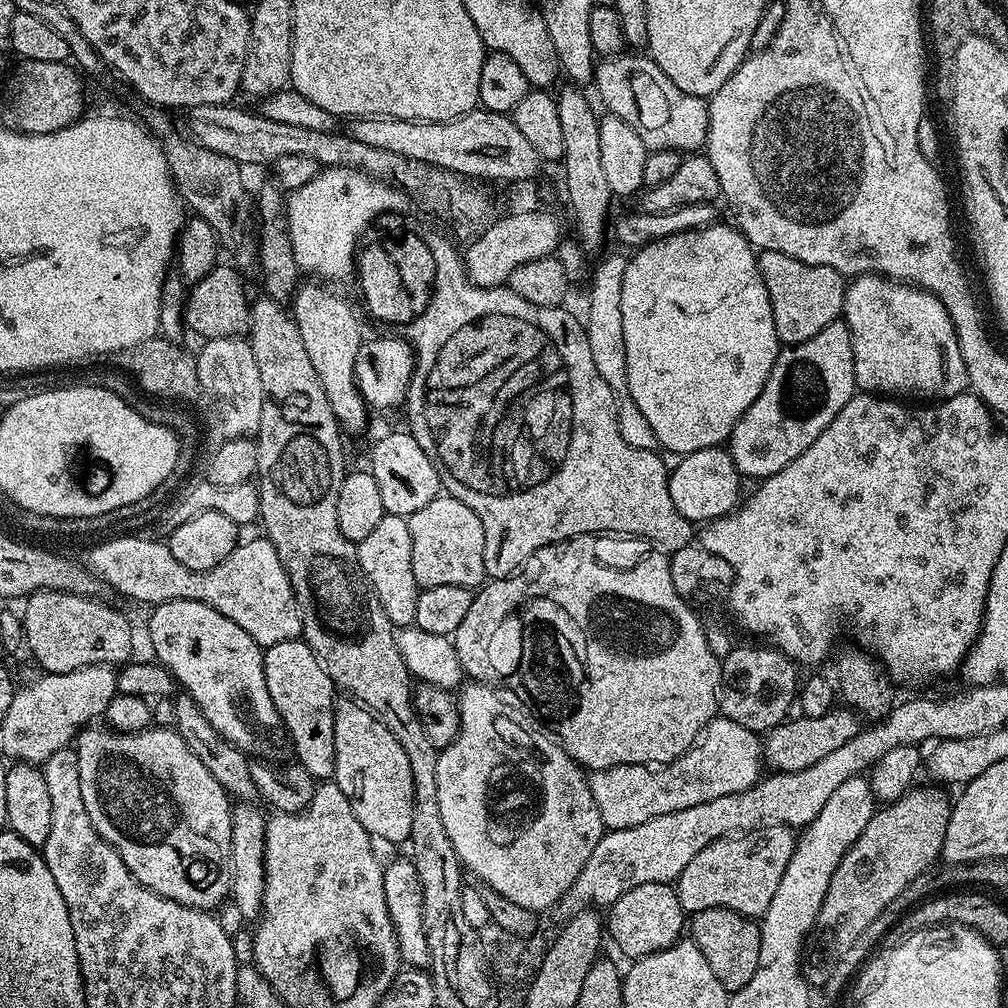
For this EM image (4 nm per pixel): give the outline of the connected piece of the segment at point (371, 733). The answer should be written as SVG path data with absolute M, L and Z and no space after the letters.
M340 698L336 702L336 709L334 710L334 758L336 759L334 782L340 787L342 794L346 794L358 822L362 822L362 826L368 831L368 835L377 841L389 840L392 844L405 843L410 834L410 818L414 814L414 778L410 774L410 758L406 758L406 750L402 750L398 738L394 738L392 731L370 709L365 708L363 704L351 698Z

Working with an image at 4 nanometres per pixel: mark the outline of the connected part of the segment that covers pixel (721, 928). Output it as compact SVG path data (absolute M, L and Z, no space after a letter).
M711 908L695 913L688 924L689 937L702 950L710 970L730 994L737 992L757 973L761 953L759 925L747 916L737 914L729 908Z

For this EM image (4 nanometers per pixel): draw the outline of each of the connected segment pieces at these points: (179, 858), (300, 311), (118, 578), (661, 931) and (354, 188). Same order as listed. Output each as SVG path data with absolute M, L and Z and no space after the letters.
M107 726L96 727L81 728L74 741L78 754L78 779L82 782L82 802L86 802L86 814L90 814L90 822L94 830L98 830L100 837L111 848L116 849L122 862L126 862L126 870L130 870L130 874L134 874L134 878L138 878L142 886L154 890L154 894L162 898L170 898L187 908L219 909L229 899L232 886L232 804L218 778L214 778L214 774L210 774L210 770L206 770L206 766L198 762L198 754L194 754L194 750L186 746L180 733L171 727L168 729L153 726L145 728L142 732L117 732Z
M324 282L301 283L296 289L295 296L290 301L290 315L296 321L298 334L302 334L302 342L306 346L306 355L310 357L310 363L314 365L314 374L318 374L318 382L330 402L330 410L334 414L336 423L345 433L360 432L368 424L370 409L364 402L364 398L356 385L354 374L354 362L358 358L358 350L362 343L360 336L360 324L356 321L356 312L336 292L331 292L329 285Z
M116 536L113 540L108 540L105 544L90 549L86 564L107 587L109 584L114 591L121 592L122 595L129 596L130 599L137 600L140 604L155 606L171 600L202 602L218 610L218 614L226 614L230 622L242 626L242 630L246 630L246 634L250 634L250 638L254 638L254 642L260 645L261 649L266 649L278 642L301 639L304 623L296 595L290 586L290 578L274 546L267 538L259 539L248 540L245 544L244 541L237 543L231 554L210 570L190 570L182 566L182 562L178 562L178 558L170 554L168 545L163 539L147 540L144 536Z
M647 884L634 886L622 898L618 898L606 912L606 932L627 958L649 956L668 948L681 939L686 928L686 913L672 884Z
M321 167L315 178L306 182L306 186L291 189L286 200L288 233L290 242L294 246L294 258L298 262L301 273L308 275L309 272L312 275L309 277L319 278L324 282L344 280L351 272L353 275L354 257L357 255L362 237L369 231L370 225L377 216L382 216L386 212L399 213L400 207L404 204L403 199L405 200L405 197L401 189L377 180L374 176L368 176L356 168Z

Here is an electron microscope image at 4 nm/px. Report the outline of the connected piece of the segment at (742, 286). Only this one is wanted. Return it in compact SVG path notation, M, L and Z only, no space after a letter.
M714 222L705 228L670 234L666 238L658 238L649 244L640 245L628 256L626 275L622 277L622 338L626 354L628 396L631 403L638 410L642 410L646 422L650 422L650 430L654 430L654 439L664 452L687 454L723 445L734 430L738 418L746 414L750 402L754 402L754 398L762 394L762 386L766 378L770 378L770 370L782 347L774 330L770 294L766 294L766 282L762 282L757 249L753 248L752 243L740 233L739 227L731 223L730 225L720 223Z

